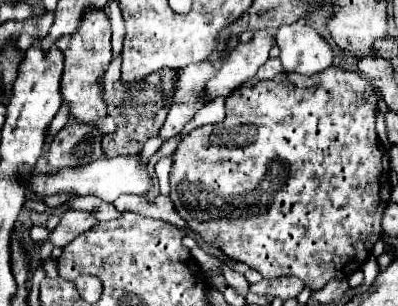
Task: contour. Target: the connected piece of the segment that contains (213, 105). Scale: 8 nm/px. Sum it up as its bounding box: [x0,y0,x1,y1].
[181,98,225,134]

